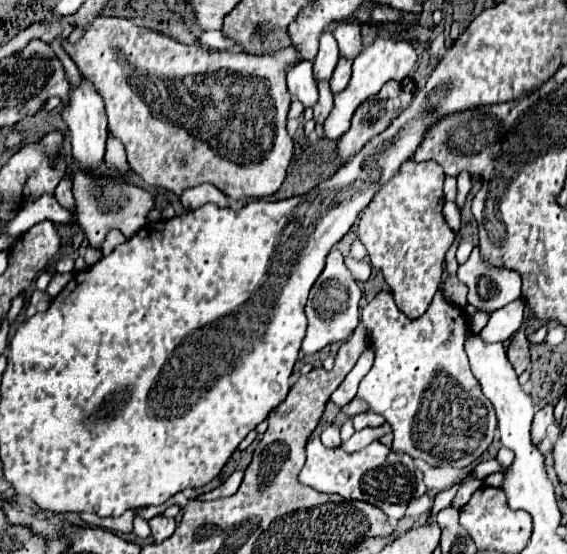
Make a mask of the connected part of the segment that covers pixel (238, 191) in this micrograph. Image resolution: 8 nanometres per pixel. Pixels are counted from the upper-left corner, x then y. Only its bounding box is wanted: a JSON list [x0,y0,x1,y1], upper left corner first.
[63,16,299,202]

